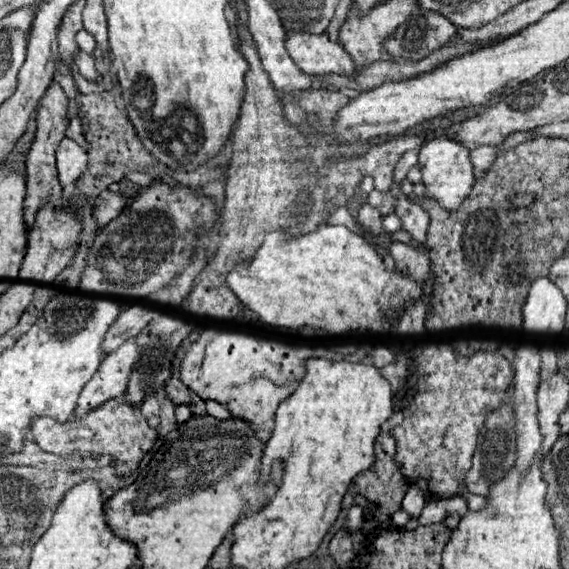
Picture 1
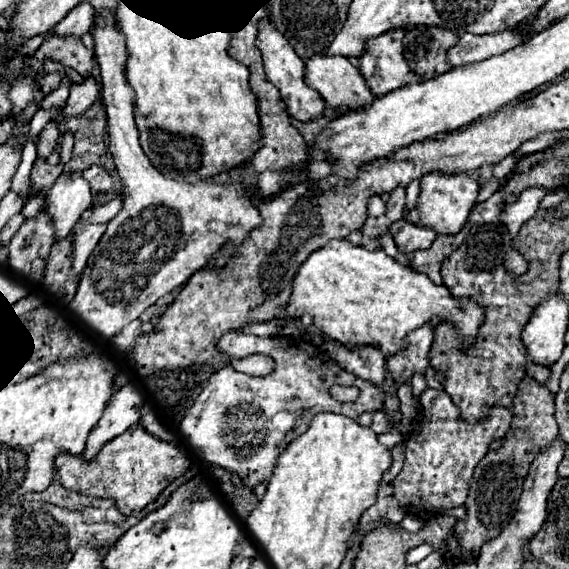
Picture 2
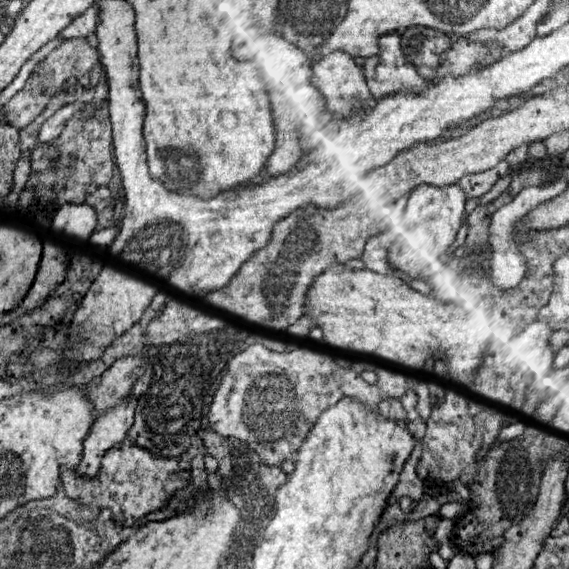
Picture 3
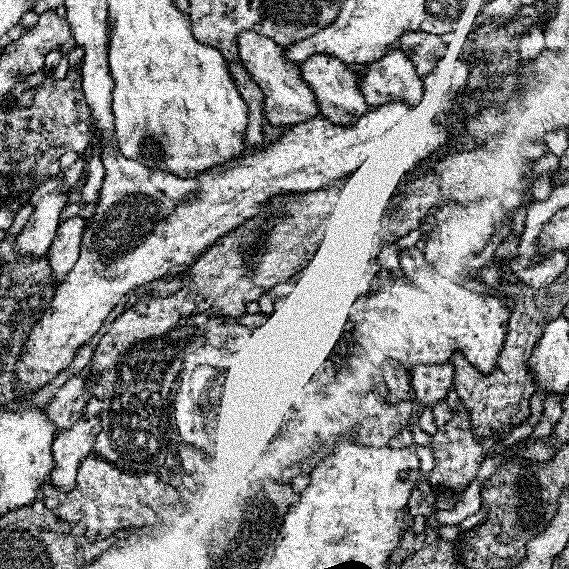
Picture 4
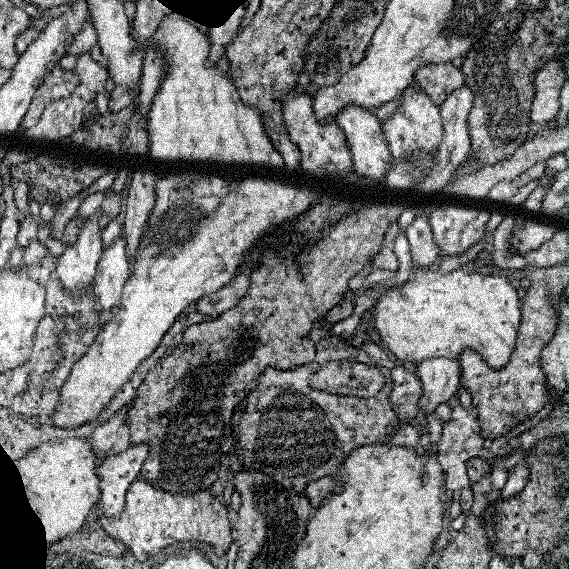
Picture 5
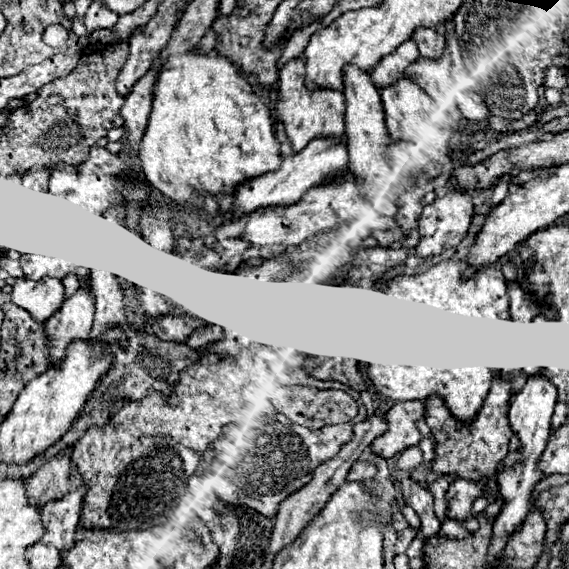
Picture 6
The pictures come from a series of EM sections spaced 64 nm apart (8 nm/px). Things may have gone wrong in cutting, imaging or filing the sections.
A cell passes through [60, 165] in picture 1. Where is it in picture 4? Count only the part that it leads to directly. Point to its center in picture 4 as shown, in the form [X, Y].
[40, 231]

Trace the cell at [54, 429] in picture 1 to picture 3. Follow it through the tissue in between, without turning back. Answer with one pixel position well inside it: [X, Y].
[134, 483]

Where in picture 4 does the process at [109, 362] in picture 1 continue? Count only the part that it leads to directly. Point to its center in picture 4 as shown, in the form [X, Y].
[69, 449]

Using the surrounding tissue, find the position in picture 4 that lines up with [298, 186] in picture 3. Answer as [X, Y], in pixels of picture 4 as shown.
[276, 165]

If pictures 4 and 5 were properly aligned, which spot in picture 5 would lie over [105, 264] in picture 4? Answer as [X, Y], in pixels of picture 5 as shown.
[156, 276]

